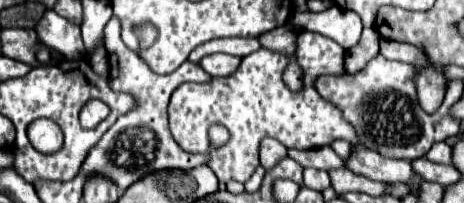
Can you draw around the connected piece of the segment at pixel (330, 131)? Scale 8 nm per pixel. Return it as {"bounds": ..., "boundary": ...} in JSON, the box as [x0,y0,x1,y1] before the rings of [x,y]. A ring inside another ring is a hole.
{"bounds":[168,30,356,182],"boundary":[[[308,30],[298,34],[296,40],[296,56],[298,64],[304,70],[304,90],[302,92],[290,92],[282,82],[284,66],[288,64],[288,58],[282,54],[276,54],[272,50],[260,48],[258,52],[246,56],[238,70],[226,78],[212,78],[206,84],[182,84],[170,100],[168,108],[168,120],[174,140],[184,148],[186,152],[206,152],[210,154],[208,166],[214,170],[220,182],[238,180],[246,182],[256,166],[258,160],[258,146],[262,138],[278,138],[286,148],[320,148],[322,144],[332,144],[336,138],[348,140],[352,146],[356,146],[356,132],[348,122],[344,122],[340,110],[332,106],[328,100],[318,96],[314,82],[322,74],[342,74],[344,72],[344,50],[336,46],[330,38],[324,38],[322,34],[312,34]],[[210,124],[222,124],[230,130],[228,144],[220,148],[212,148],[208,140],[208,128]]]}

